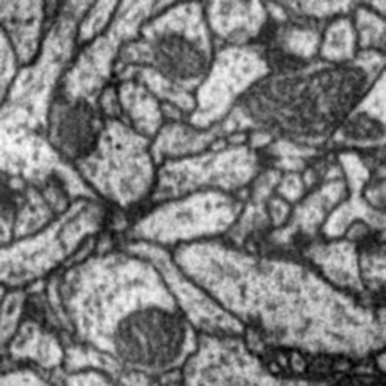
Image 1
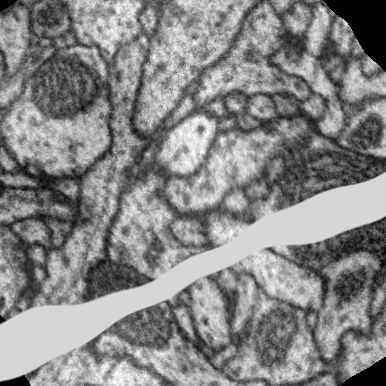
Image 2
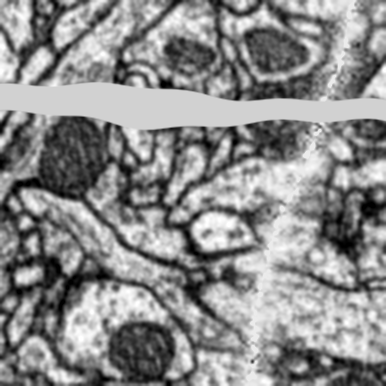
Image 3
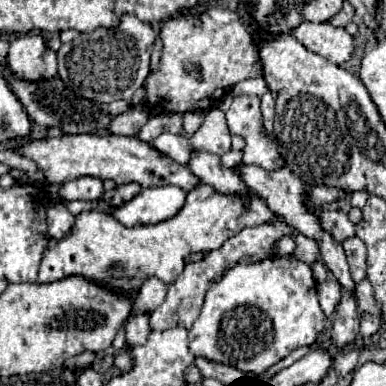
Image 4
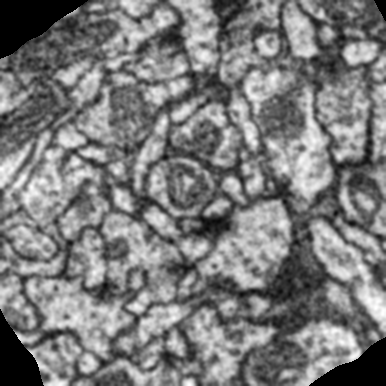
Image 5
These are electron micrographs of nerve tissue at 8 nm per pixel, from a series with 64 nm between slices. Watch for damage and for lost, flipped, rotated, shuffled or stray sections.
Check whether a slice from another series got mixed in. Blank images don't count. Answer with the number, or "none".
5

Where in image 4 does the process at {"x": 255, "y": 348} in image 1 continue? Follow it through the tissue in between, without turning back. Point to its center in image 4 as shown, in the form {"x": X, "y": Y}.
{"x": 137, "y": 330}

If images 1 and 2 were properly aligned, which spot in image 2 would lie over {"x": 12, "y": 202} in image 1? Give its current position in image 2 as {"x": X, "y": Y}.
{"x": 26, "y": 258}

